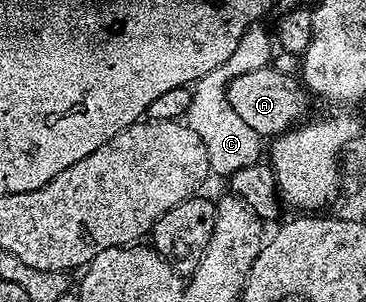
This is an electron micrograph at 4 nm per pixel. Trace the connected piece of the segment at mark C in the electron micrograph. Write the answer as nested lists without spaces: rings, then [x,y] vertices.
[[[252,23],[240,35],[240,43],[236,43],[236,51],[220,63],[208,75],[204,75],[196,82],[193,82],[190,95],[190,106],[186,112],[184,121],[190,126],[196,135],[200,135],[200,143],[204,143],[204,151],[208,151],[208,163],[210,164],[210,173],[216,175],[219,173],[222,179],[228,179],[240,167],[248,167],[263,156],[264,141],[258,136],[236,111],[232,111],[232,103],[228,103],[226,88],[236,75],[244,75],[247,71],[256,71],[257,69],[267,68],[271,64],[272,58],[272,37],[271,34],[261,26],[260,23]]]

